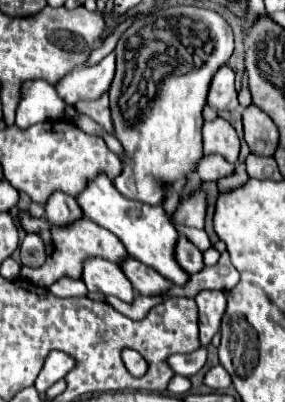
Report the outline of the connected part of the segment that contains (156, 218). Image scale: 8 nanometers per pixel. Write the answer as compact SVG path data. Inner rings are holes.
M99 174L93 180L89 180L85 190L77 196L77 202L87 218L91 218L95 224L107 228L123 242L129 256L159 270L159 274L165 276L169 282L181 284L181 282L185 282L185 278L189 278L177 266L177 262L173 258L173 244L177 242L177 230L175 230L173 222L169 220L169 216L165 214L163 206L151 206L151 204L135 202L135 200L121 196L105 174Z

